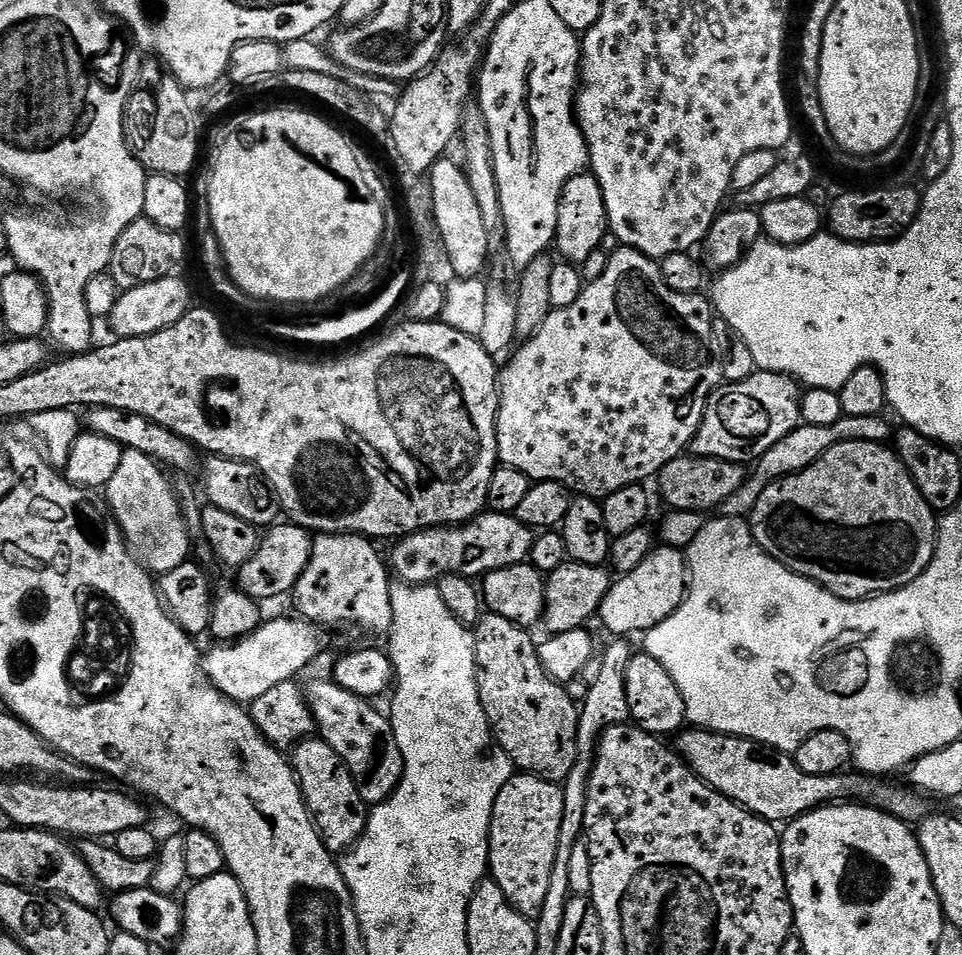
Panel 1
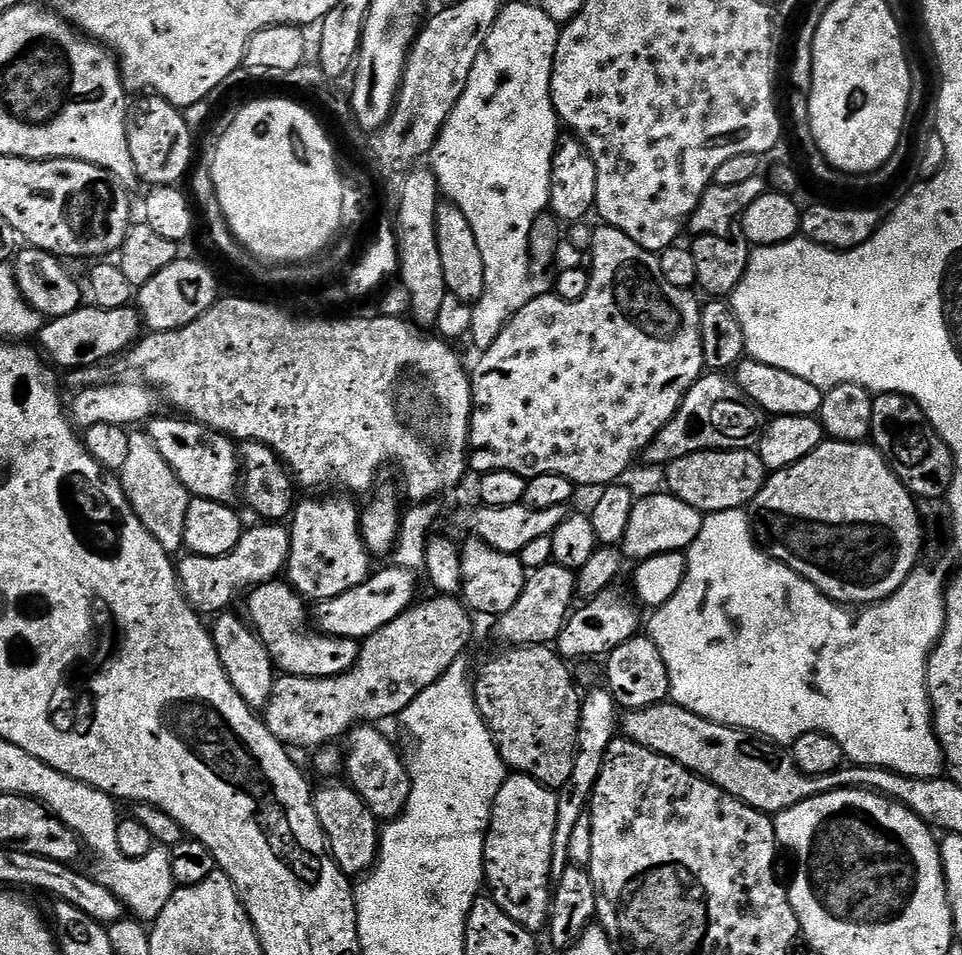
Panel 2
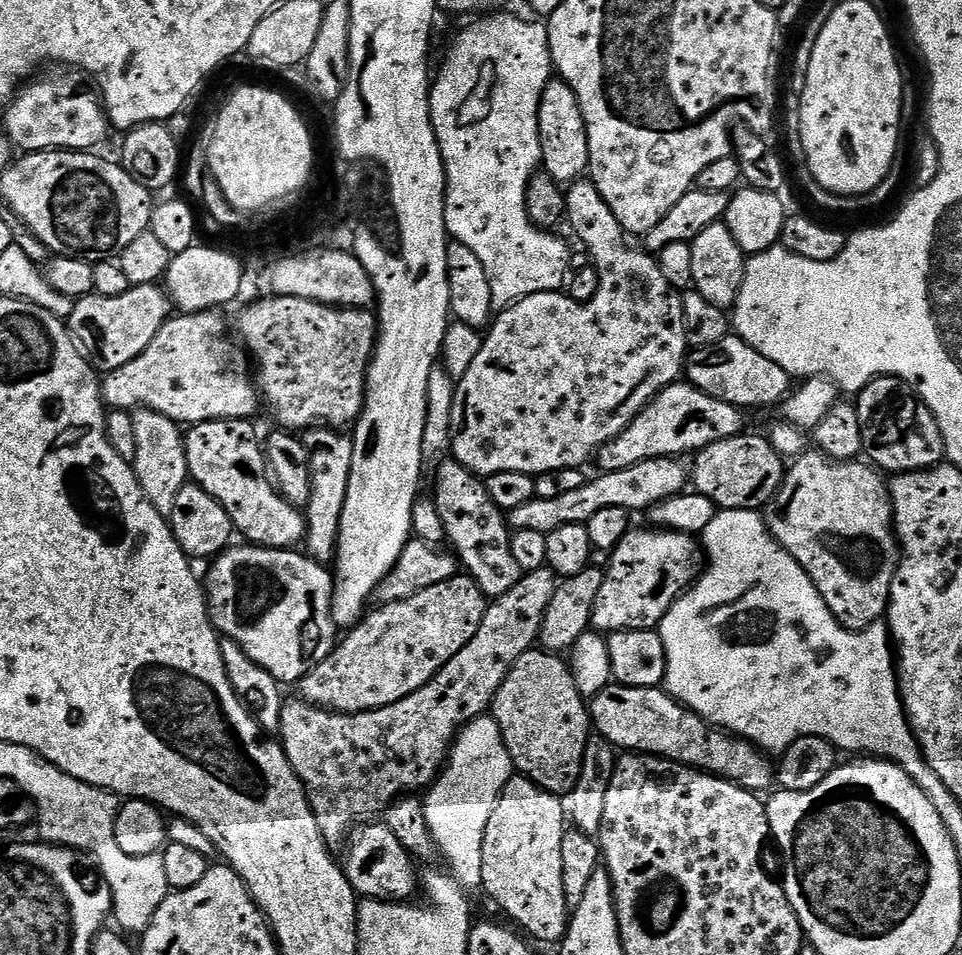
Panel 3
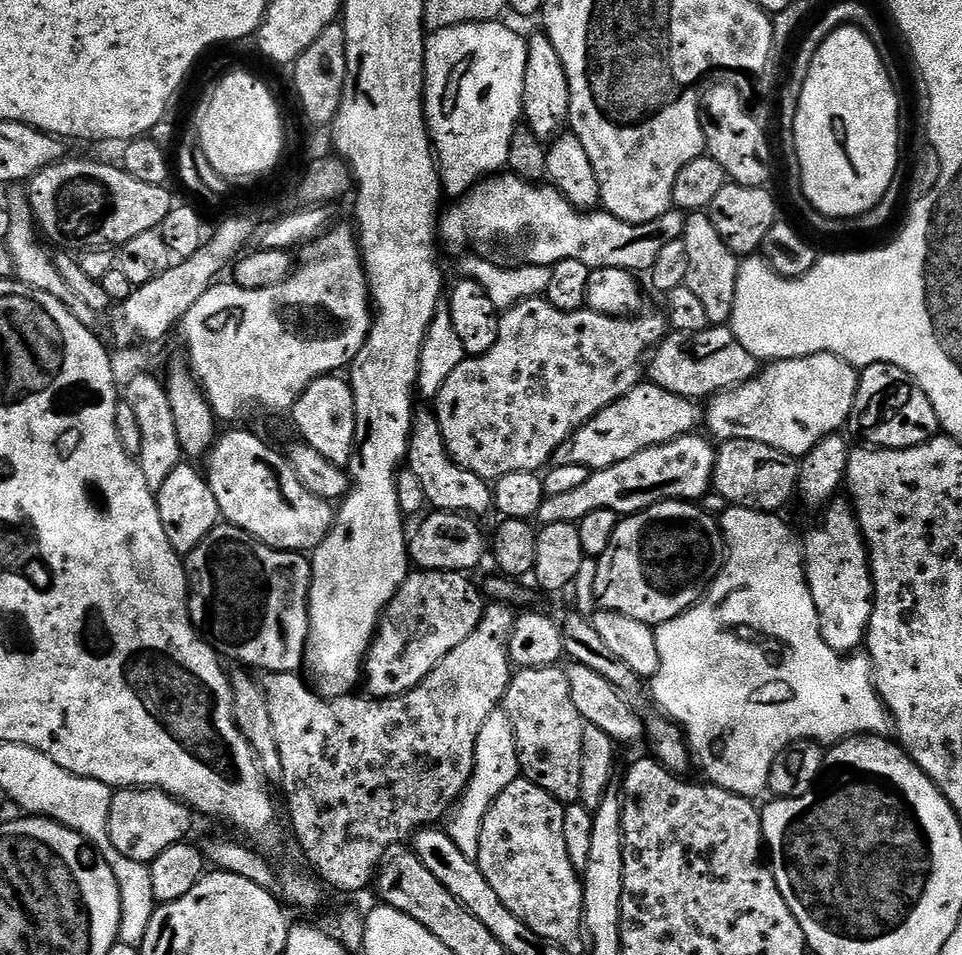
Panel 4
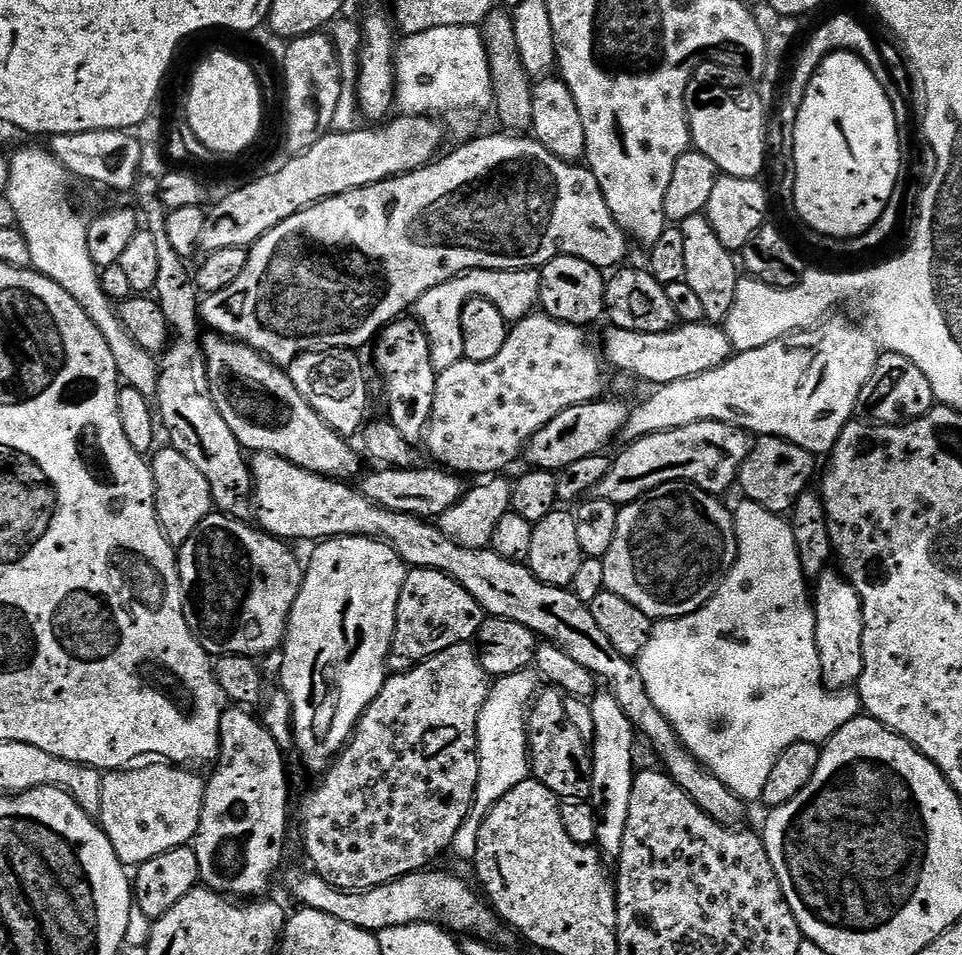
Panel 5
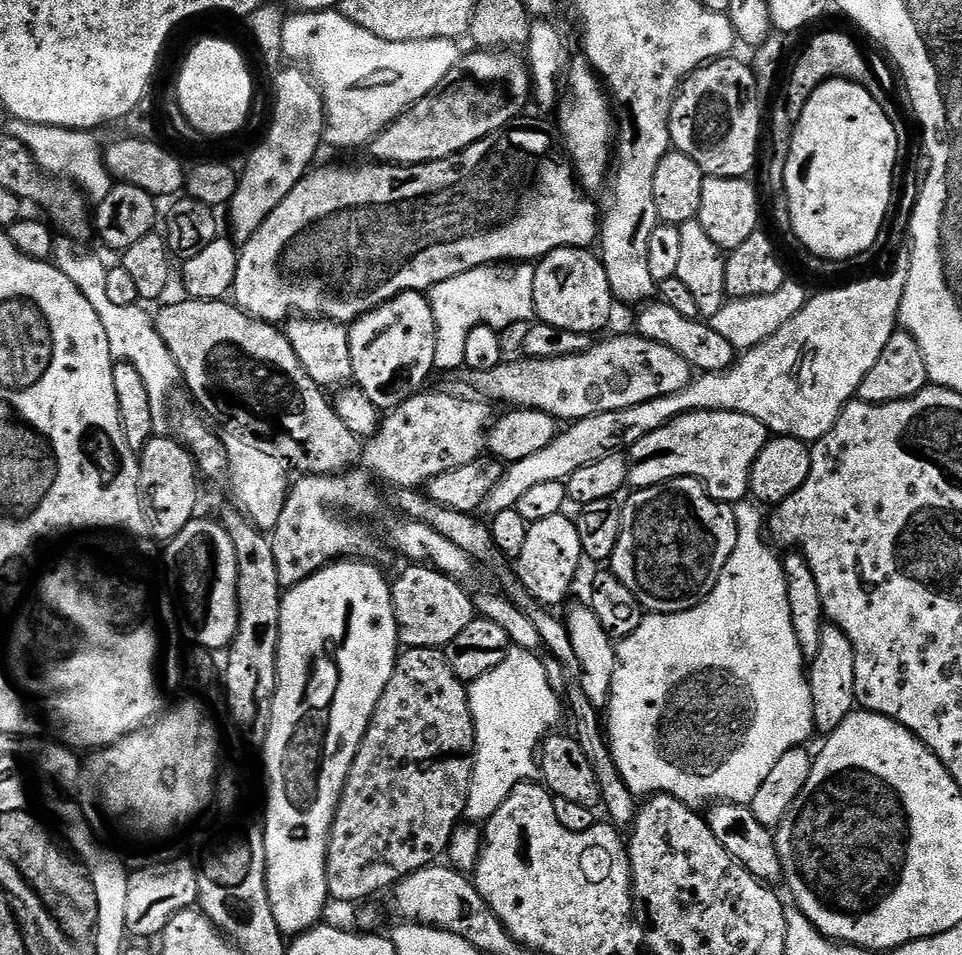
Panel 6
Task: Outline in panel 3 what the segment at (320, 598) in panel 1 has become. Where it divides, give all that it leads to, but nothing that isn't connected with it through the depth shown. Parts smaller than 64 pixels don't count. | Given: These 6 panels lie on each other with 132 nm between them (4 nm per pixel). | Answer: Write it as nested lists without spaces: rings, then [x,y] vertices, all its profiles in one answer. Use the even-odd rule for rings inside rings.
[[[317,426],[307,429],[302,439],[304,447],[308,449],[308,469],[312,475],[312,489],[306,509],[306,527],[302,544],[307,555],[317,563],[328,566],[336,559],[342,508],[346,506],[346,486],[350,486],[350,462],[354,458],[352,438],[351,435],[341,434],[331,428]]]

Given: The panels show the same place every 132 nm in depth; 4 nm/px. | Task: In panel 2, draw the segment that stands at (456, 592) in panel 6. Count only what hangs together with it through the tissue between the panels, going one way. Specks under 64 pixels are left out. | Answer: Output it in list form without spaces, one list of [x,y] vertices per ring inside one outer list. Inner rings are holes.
[[[456,596],[431,597],[433,600],[421,599],[413,603],[394,622],[382,626],[374,634],[367,636],[360,644],[358,662],[350,670],[330,678],[306,678],[305,676],[281,675],[272,687],[270,702],[262,710],[262,719],[265,726],[278,738],[280,743],[289,749],[309,748],[315,750],[321,746],[331,745],[336,739],[343,737],[353,728],[362,725],[375,725],[376,720],[388,720],[391,716],[399,717],[446,670],[455,660],[465,655],[464,647],[472,640],[473,613],[466,607],[463,599]]]

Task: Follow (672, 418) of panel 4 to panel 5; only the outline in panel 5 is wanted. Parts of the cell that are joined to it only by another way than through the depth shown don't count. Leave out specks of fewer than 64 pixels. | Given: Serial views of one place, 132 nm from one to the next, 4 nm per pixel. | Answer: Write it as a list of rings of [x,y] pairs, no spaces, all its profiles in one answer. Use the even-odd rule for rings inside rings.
[[[597,398],[590,404],[570,406],[570,410],[562,410],[562,414],[558,414],[549,424],[542,426],[542,430],[538,430],[536,434],[530,437],[528,444],[522,451],[523,459],[525,461],[528,459],[527,467],[541,472],[559,473],[560,469],[570,466],[570,462],[578,462],[578,458],[601,455],[605,451],[604,447],[611,442],[612,436],[614,440],[614,437],[623,428],[630,411],[629,405],[619,404],[616,400],[604,399]]]

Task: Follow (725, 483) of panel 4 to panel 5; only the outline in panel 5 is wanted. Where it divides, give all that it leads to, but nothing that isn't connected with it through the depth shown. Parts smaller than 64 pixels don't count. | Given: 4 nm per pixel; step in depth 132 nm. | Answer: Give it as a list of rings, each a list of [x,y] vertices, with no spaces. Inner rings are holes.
[[[756,436],[749,447],[748,456],[742,462],[738,483],[744,492],[745,500],[752,500],[758,506],[777,514],[788,514],[803,492],[809,491],[808,484],[818,472],[817,457],[811,452],[794,446],[777,436]]]

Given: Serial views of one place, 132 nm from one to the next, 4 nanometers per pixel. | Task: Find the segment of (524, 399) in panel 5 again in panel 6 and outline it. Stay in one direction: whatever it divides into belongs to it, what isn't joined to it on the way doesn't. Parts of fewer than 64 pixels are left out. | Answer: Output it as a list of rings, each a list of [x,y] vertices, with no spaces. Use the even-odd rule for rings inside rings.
[[[421,390],[406,402],[391,409],[381,419],[380,427],[363,445],[362,460],[376,476],[381,476],[386,483],[396,488],[419,489],[427,485],[438,474],[446,474],[446,470],[454,470],[458,466],[466,466],[466,462],[474,462],[486,448],[486,433],[493,423],[493,405],[483,399],[467,400],[464,396],[455,396],[452,392],[428,392]]]

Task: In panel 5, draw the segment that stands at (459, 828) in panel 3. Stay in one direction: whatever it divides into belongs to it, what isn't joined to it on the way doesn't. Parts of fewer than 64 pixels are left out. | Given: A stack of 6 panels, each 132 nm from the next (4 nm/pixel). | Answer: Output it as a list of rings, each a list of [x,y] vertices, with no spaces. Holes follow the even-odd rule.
[[[531,671],[515,672],[509,676],[499,677],[489,687],[488,697],[482,706],[482,714],[478,714],[478,730],[476,731],[476,753],[480,756],[480,773],[476,798],[472,801],[472,809],[462,822],[458,834],[454,838],[451,851],[465,856],[468,862],[475,861],[478,850],[478,830],[488,817],[489,810],[500,801],[514,786],[529,779],[528,734],[526,731],[526,713],[530,701],[537,695],[537,677]]]

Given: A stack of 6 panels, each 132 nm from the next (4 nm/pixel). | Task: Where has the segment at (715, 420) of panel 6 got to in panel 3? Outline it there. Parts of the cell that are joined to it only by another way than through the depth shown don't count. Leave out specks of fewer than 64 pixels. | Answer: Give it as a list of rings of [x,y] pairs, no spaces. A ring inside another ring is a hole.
[[[667,456],[626,466],[626,470],[606,472],[597,475],[597,480],[589,479],[578,490],[570,490],[558,498],[536,498],[526,502],[526,506],[518,506],[513,512],[507,513],[506,519],[515,530],[538,530],[547,534],[558,530],[558,526],[587,525],[588,520],[594,518],[598,510],[606,510],[606,506],[627,508],[632,514],[644,512],[685,491],[690,472],[680,464],[683,463],[679,459]]]

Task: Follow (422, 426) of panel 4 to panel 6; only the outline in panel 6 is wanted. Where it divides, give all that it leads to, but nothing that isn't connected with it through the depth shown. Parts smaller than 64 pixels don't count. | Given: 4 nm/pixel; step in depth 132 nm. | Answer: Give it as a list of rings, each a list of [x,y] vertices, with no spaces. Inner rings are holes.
[[[400,292],[394,298],[380,304],[357,320],[348,328],[348,345],[352,359],[352,380],[381,410],[397,408],[425,387],[428,375],[436,368],[436,327],[434,314],[428,305],[428,298],[422,292]]]

